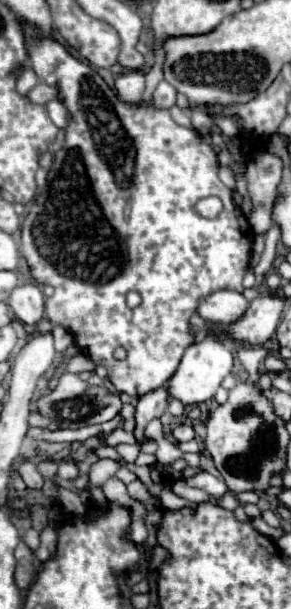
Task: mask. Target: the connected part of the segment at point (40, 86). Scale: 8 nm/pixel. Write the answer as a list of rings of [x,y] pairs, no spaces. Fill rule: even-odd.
[[[38,82],[38,84],[26,94],[26,98],[28,98],[30,102],[34,102],[34,104],[46,104],[46,102],[54,100],[56,94],[58,94],[56,88],[52,88],[52,86],[44,84],[44,82]]]

